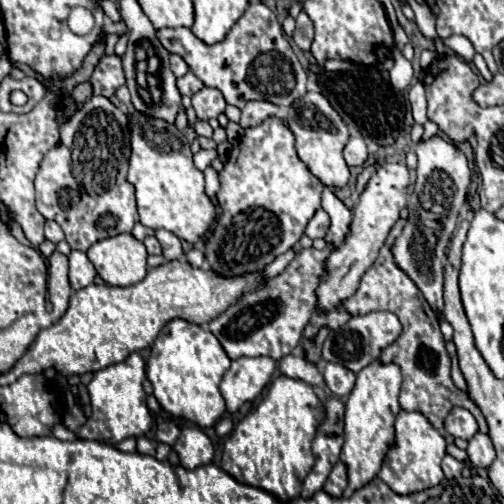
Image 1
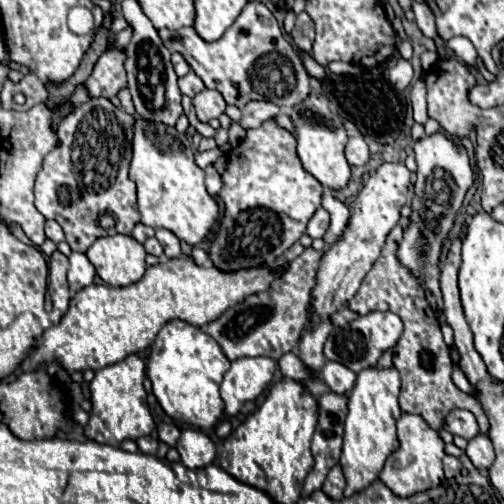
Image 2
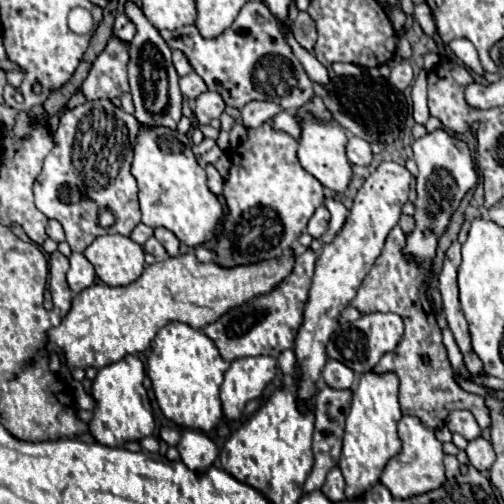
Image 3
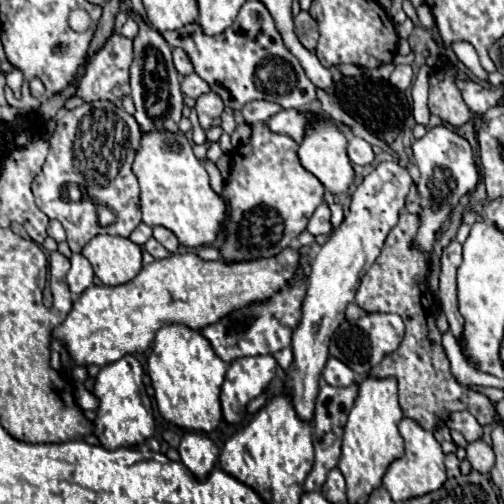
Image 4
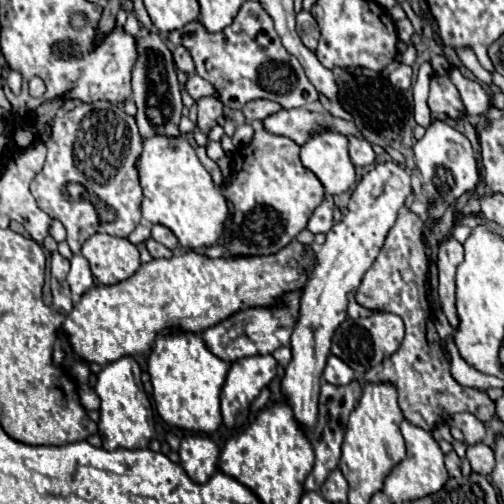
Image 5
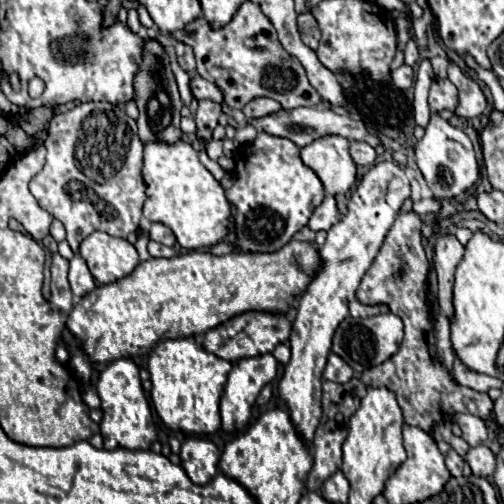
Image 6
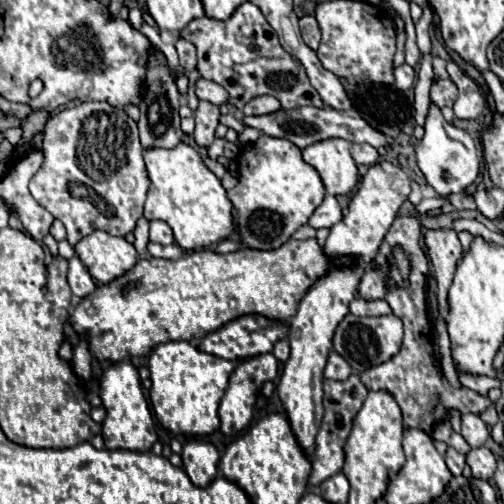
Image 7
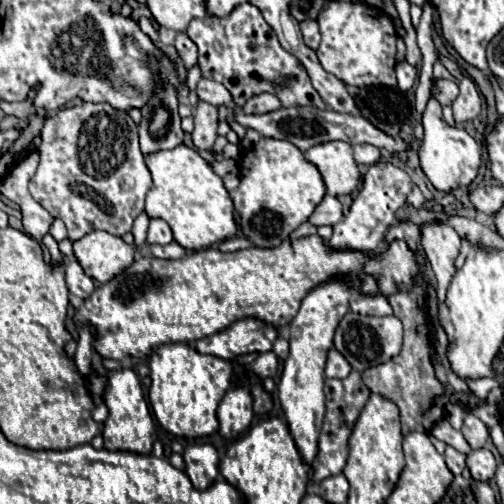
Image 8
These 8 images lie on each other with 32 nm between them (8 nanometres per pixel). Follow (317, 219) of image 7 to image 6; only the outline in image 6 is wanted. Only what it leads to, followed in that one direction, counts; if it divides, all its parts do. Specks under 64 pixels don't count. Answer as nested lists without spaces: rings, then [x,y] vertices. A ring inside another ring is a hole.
[[[326,196],[324,202],[322,202],[322,204],[314,210],[314,214],[310,216],[308,226],[318,232],[318,230],[328,230],[328,228],[332,228],[338,220],[340,220],[340,212],[338,212],[336,200],[334,200],[334,196]]]

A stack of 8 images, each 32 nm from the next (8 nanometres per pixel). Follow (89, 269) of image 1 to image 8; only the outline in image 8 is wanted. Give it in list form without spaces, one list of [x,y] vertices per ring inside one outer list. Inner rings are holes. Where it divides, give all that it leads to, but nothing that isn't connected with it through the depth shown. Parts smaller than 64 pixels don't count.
[[[76,260],[66,264],[66,286],[68,286],[70,294],[78,296],[80,300],[86,300],[96,288],[94,280],[84,274],[84,270],[80,268],[80,264]]]

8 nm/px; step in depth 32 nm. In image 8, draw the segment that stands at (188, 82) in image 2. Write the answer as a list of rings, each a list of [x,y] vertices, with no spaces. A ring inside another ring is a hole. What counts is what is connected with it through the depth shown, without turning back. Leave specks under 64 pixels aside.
[[[202,78],[198,82],[198,88],[196,88],[196,94],[200,100],[212,104],[212,106],[226,106],[226,108],[236,108],[234,100],[232,100],[232,94],[216,80],[206,80]]]

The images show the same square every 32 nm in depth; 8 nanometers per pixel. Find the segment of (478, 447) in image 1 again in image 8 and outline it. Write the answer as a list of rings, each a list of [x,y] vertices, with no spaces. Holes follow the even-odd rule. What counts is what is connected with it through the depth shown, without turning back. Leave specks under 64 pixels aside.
[[[472,450],[468,454],[468,460],[466,460],[468,468],[470,468],[470,474],[474,480],[480,480],[480,482],[488,482],[490,478],[494,478],[494,472],[496,472],[496,458],[490,450]]]

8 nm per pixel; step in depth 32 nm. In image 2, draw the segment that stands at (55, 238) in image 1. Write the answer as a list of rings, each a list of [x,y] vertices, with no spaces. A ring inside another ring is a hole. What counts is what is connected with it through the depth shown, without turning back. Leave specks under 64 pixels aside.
[[[48,220],[46,222],[46,236],[58,244],[58,242],[64,240],[64,230],[56,220]]]

